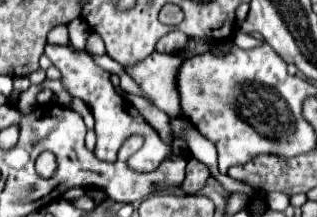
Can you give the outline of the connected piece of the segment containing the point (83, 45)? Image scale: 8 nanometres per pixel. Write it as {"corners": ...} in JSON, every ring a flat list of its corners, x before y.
{"corners":[[77,18,69,24,69,42,73,44,73,48,77,52,87,52,89,34,91,34,91,30,87,28,87,24,81,18]]}

